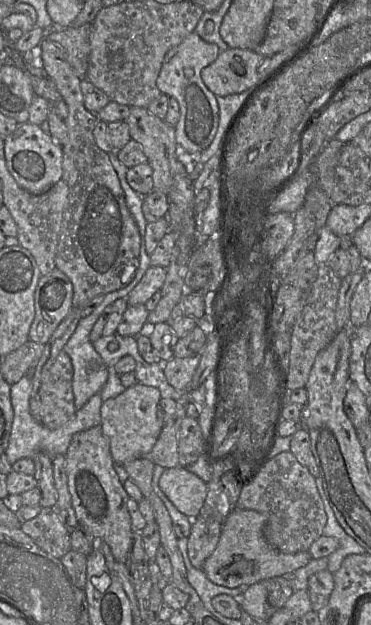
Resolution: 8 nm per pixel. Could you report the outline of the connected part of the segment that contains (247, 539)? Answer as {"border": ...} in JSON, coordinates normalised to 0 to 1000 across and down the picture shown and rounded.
{"border":[[[633,813],[612,826],[596,838],[588,870],[544,907],[569,931],[615,941],[679,936],[736,923],[782,920],[838,896],[830,882],[763,885],[730,875],[712,859],[714,837],[717,824],[687,816]]]}

